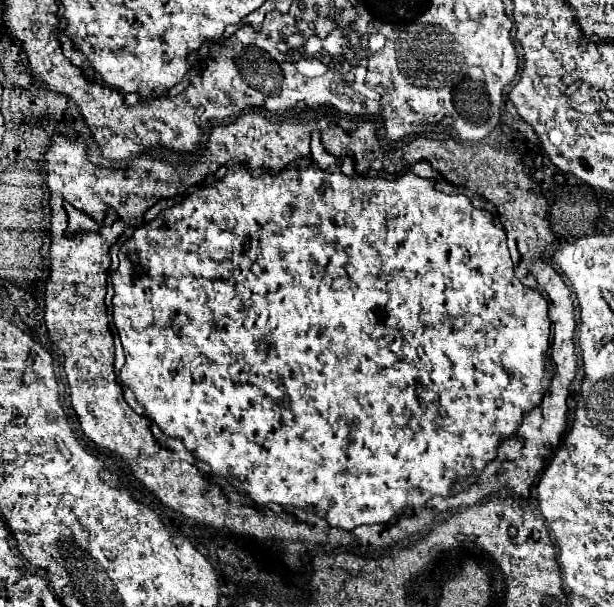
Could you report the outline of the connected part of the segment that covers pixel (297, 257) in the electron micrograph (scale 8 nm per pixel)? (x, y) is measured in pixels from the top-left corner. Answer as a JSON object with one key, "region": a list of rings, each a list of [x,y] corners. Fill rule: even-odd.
{"region":[[[245,112],[245,114],[241,114],[241,116],[239,116],[239,118],[237,118],[237,120],[235,120],[235,122],[233,122],[233,124],[229,124],[229,126],[215,126],[215,128],[213,128],[213,130],[211,130],[211,134],[209,134],[209,140],[207,140],[207,146],[205,146],[205,150],[203,150],[203,154],[201,154],[201,156],[197,156],[197,158],[195,158],[195,160],[193,160],[193,162],[187,162],[187,160],[181,160],[181,162],[179,162],[179,164],[177,164],[177,162],[169,162],[169,160],[165,160],[165,158],[155,158],[155,156],[151,156],[151,154],[141,154],[141,156],[137,156],[137,158],[133,158],[133,160],[131,160],[131,164],[129,164],[129,166],[127,166],[127,168],[103,168],[103,166],[95,166],[95,164],[91,164],[91,162],[89,162],[89,146],[87,146],[87,142],[85,142],[85,138],[79,138],[79,136],[65,136],[65,134],[61,134],[61,132],[55,132],[55,134],[53,134],[53,136],[51,136],[51,146],[49,146],[49,148],[47,148],[47,152],[45,152],[45,172],[47,172],[47,180],[45,180],[45,184],[47,184],[47,190],[49,190],[49,208],[51,208],[51,228],[49,228],[49,236],[51,236],[51,246],[49,246],[49,278],[47,278],[47,282],[45,282],[45,324],[47,324],[47,332],[49,332],[49,338],[51,338],[51,340],[53,340],[53,342],[55,342],[55,344],[57,344],[57,346],[59,346],[59,350],[61,350],[61,352],[63,352],[63,354],[65,354],[65,374],[67,374],[67,380],[69,380],[69,388],[71,388],[71,404],[73,404],[73,410],[75,410],[75,412],[77,412],[77,416],[79,416],[79,424],[81,424],[81,430],[83,430],[83,432],[85,432],[85,436],[89,436],[89,438],[91,438],[91,440],[93,440],[93,442],[95,442],[95,444],[97,444],[97,446],[103,446],[103,448],[107,448],[107,450],[111,450],[111,452],[117,452],[117,454],[119,454],[119,456],[121,456],[121,458],[123,458],[123,460],[127,460],[127,464],[129,464],[129,468],[131,468],[131,472],[133,472],[133,476],[135,476],[135,480],[137,480],[137,482],[141,482],[141,484],[143,484],[143,486],[145,486],[145,488],[147,488],[147,490],[149,490],[149,492],[153,492],[153,494],[155,494],[155,496],[157,496],[157,498],[159,498],[159,502],[161,502],[161,504],[163,504],[163,506],[167,506],[167,508],[171,508],[171,510],[175,510],[175,512],[179,512],[179,514],[183,514],[183,516],[185,516],[185,518],[191,518],[191,520],[195,520],[195,522],[199,522],[199,524],[207,524],[207,526],[213,526],[213,528],[227,528],[227,530],[229,530],[229,532],[233,532],[233,534],[239,534],[239,536],[247,536],[247,538],[255,538],[255,540],[257,540],[257,542],[259,542],[259,544],[261,544],[261,546],[265,546],[265,544],[273,544],[273,546],[275,546],[275,548],[277,548],[277,550],[279,550],[279,552],[281,552],[281,554],[283,554],[283,562],[285,562],[285,564],[287,564],[287,566],[289,566],[289,568],[301,568],[301,562],[303,562],[303,560],[301,560],[301,556],[303,556],[303,552],[305,552],[305,548],[301,548],[301,546],[303,546],[303,544],[305,544],[305,540],[303,540],[303,538],[301,538],[301,536],[299,536],[299,530],[285,530],[285,526],[283,526],[283,522],[285,522],[285,514],[283,514],[283,510],[279,510],[279,508],[277,508],[277,514],[271,514],[271,516],[269,516],[269,514],[265,514],[265,512],[263,512],[263,510],[257,510],[257,508],[255,508],[255,504],[257,504],[257,506],[265,506],[265,504],[269,504],[269,502],[277,502],[277,504],[281,504],[281,506],[293,506],[293,508],[299,508],[299,510],[305,510],[305,512],[311,512],[311,514],[313,514],[313,516],[319,516],[319,518],[323,518],[323,520],[325,520],[325,522],[327,522],[327,524],[329,524],[329,526],[331,526],[331,528],[337,528],[337,530],[353,530],[353,528],[355,528],[355,526],[361,526],[361,524],[389,524],[389,522],[395,522],[395,520],[397,520],[397,518],[399,518],[399,520],[398,520],[398,524],[393,524],[393,525],[388,525],[388,526],[386,526],[386,528],[385,528],[385,530],[384,530],[384,532],[382,532],[382,534],[381,534],[381,538],[385,538],[385,536],[387,536],[387,530],[389,530],[389,528],[391,528],[391,526],[403,526],[403,528],[399,528],[399,530],[395,530],[395,532],[407,532],[407,530],[409,530],[409,526],[411,526],[411,528],[413,528],[413,526],[417,526],[417,528],[419,528],[419,530],[417,530],[417,532],[413,532],[413,534],[409,534],[409,536],[405,536],[405,538],[410,538],[410,537],[412,537],[412,536],[414,536],[414,534],[415,534],[415,533],[416,533],[416,534],[419,534],[419,533],[421,533],[421,532],[422,532],[422,531],[423,531],[423,529],[424,529],[424,528],[425,528],[425,524],[424,524],[424,523],[425,523],[425,521],[426,521],[426,522],[428,522],[428,519],[429,519],[429,518],[430,518],[430,516],[429,516],[429,515],[425,515],[425,516],[424,516],[424,517],[425,517],[425,518],[426,518],[426,519],[425,519],[425,520],[424,520],[424,517],[423,517],[423,513],[424,513],[424,511],[425,511],[425,513],[430,513],[430,511],[431,511],[431,510],[432,510],[432,509],[435,509],[435,508],[438,508],[438,506],[440,506],[440,512],[443,512],[443,511],[446,511],[446,510],[447,510],[447,509],[449,509],[449,508],[466,508],[466,507],[469,507],[469,506],[472,506],[472,505],[474,505],[474,504],[476,504],[476,503],[477,503],[477,502],[479,502],[479,501],[480,501],[480,500],[483,500],[483,498],[487,498],[487,496],[491,496],[491,494],[493,494],[493,492],[497,492],[497,490],[499,490],[499,489],[500,489],[500,488],[506,488],[506,489],[507,489],[507,490],[509,490],[509,492],[511,492],[511,494],[514,494],[514,495],[515,495],[515,496],[517,496],[517,497],[522,497],[522,498],[523,498],[523,499],[527,499],[527,498],[528,498],[528,497],[529,497],[529,495],[530,495],[530,488],[531,488],[531,484],[533,484],[533,483],[534,483],[534,481],[535,481],[535,478],[537,478],[537,476],[539,476],[539,472],[541,472],[541,470],[543,470],[543,468],[545,468],[545,464],[547,464],[547,458],[551,458],[551,456],[553,456],[553,452],[555,452],[555,448],[557,448],[557,446],[559,446],[559,440],[561,440],[561,436],[563,436],[563,432],[565,432],[565,430],[567,430],[567,414],[568,414],[568,407],[567,407],[567,399],[568,399],[568,397],[569,397],[569,396],[570,396],[570,386],[571,386],[571,382],[573,382],[573,378],[575,378],[575,374],[577,374],[577,370],[578,370],[578,364],[577,364],[577,356],[575,356],[575,344],[573,344],[573,334],[575,334],[575,326],[577,326],[577,324],[575,324],[575,308],[573,308],[573,298],[571,298],[571,292],[569,292],[569,288],[567,288],[567,286],[565,286],[565,284],[563,284],[563,278],[561,278],[561,276],[559,276],[559,274],[557,274],[557,270],[555,270],[555,268],[553,268],[553,266],[551,266],[551,264],[549,264],[549,262],[547,262],[547,260],[545,260],[545,258],[529,258],[529,260],[521,260],[521,264],[519,264],[519,270],[517,270],[517,274],[519,274],[519,278],[521,278],[521,280],[519,280],[519,278],[517,278],[517,276],[515,276],[515,272],[513,272],[513,264],[514,264],[514,266],[515,266],[515,267],[517,267],[517,252],[519,252],[519,248],[517,248],[517,232],[507,232],[507,230],[503,230],[503,226],[501,226],[501,224],[505,224],[505,202],[507,202],[507,206],[509,206],[509,204],[511,204],[511,206],[513,206],[513,208],[515,208],[515,206],[517,206],[517,212],[521,212],[521,214],[523,214],[523,208],[525,208],[525,214],[527,214],[527,212],[529,212],[529,214],[531,214],[531,206],[533,206],[533,204],[535,204],[535,202],[537,202],[537,198],[539,198],[539,200],[541,200],[541,206],[537,206],[537,204],[535,204],[535,206],[533,206],[533,208],[539,208],[539,210],[543,210],[543,202],[545,202],[545,224],[547,224],[547,220],[549,220],[549,218],[547,218],[547,210],[549,210],[549,204],[547,204],[547,198],[545,198],[545,192],[543,192],[543,190],[541,190],[541,184],[539,184],[539,182],[535,182],[535,180],[533,180],[533,178],[531,178],[531,174],[529,174],[529,168],[527,168],[527,166],[525,166],[525,164],[523,164],[523,160],[521,160],[521,154],[519,154],[519,152],[517,152],[517,150],[507,150],[507,148],[497,148],[497,146],[489,146],[489,144],[463,144],[463,142],[457,142],[457,140],[455,140],[455,138],[447,138],[447,140],[443,140],[443,142],[439,142],[439,140],[431,140],[431,138],[425,138],[425,136],[417,136],[417,138],[415,138],[415,140],[411,140],[411,142],[409,142],[409,144],[401,144],[401,146],[399,146],[399,148],[397,148],[397,152],[395,152],[395,160],[399,160],[399,164],[403,164],[403,162],[405,162],[405,166],[411,166],[411,164],[415,164],[415,162],[419,162],[419,160],[423,160],[423,158],[425,158],[425,160],[427,160],[427,162],[429,162],[429,164],[431,164],[431,166],[433,166],[433,168],[435,168],[435,170],[437,170],[437,172],[439,172],[439,174],[441,174],[441,178],[443,178],[443,180],[447,180],[447,182],[453,182],[453,184],[459,184],[459,186],[467,186],[467,188],[468,188],[468,190],[469,190],[469,196],[449,196],[449,194],[445,194],[445,192],[441,192],[441,190],[437,190],[437,188],[435,188],[435,186],[437,186],[437,180],[435,180],[435,178],[421,178],[421,176],[417,176],[417,174],[413,174],[413,172],[407,172],[407,174],[401,174],[401,176],[395,176],[395,178],[391,178],[391,180],[389,180],[389,178],[387,178],[387,176],[385,176],[385,178],[383,178],[383,176],[363,176],[363,174],[361,174],[361,160],[365,160],[365,156],[367,156],[367,154],[377,154],[377,122],[375,122],[375,120],[359,120],[359,122],[355,122],[355,120],[347,120],[347,118],[343,118],[343,120],[339,120],[339,122],[335,122],[335,118],[333,118],[333,116],[331,116],[331,114],[327,114],[327,116],[319,116],[319,118],[315,118],[315,120],[283,120],[283,122],[271,122],[271,120],[269,120],[269,118],[265,118],[265,116],[263,116],[263,114],[259,114],[259,112]],[[313,128],[315,128],[315,130],[321,130],[321,138],[323,138],[323,144],[325,144],[325,150],[327,150],[327,152],[329,152],[329,154],[335,154],[335,156],[355,156],[355,170],[357,170],[357,172],[359,172],[359,174],[353,174],[353,176],[347,176],[347,174],[343,174],[343,172],[341,172],[341,162],[337,162],[337,164],[333,164],[333,166],[329,166],[329,168],[327,168],[327,170],[323,170],[323,168],[319,168],[319,166],[317,166],[317,162],[311,162],[311,164],[309,164],[309,166],[305,166],[305,168],[301,168],[301,166],[295,166],[295,168],[287,168],[287,166],[289,166],[289,164],[291,164],[291,162],[295,162],[295,160],[299,160],[299,158],[303,158],[303,156],[309,156],[309,134],[311,134],[311,130],[313,130]],[[227,162],[243,162],[243,164],[233,164],[233,166],[229,166],[229,168],[227,168],[227,174],[225,174],[225,176],[223,176],[223,178],[221,178],[221,180],[219,180],[219,182],[213,182],[213,184],[207,184],[207,186],[201,186],[201,190],[195,190],[195,192],[191,192],[191,194],[187,194],[187,196],[183,196],[183,200],[181,200],[181,202],[177,202],[177,204],[175,204],[175,206],[171,206],[171,208],[165,208],[165,210],[161,210],[161,212],[159,212],[159,214],[157,214],[157,218],[153,218],[153,220],[151,220],[151,222],[143,222],[143,224],[141,224],[141,222],[139,222],[139,220],[141,220],[141,218],[143,218],[143,212],[145,212],[145,210],[147,210],[147,208],[151,208],[151,206],[153,206],[153,204],[155,204],[155,202],[157,202],[157,200],[159,200],[159,198],[173,198],[173,196],[175,196],[175,172],[179,172],[179,170],[187,170],[187,172],[185,172],[185,174],[187,174],[187,176],[185,176],[185,180],[183,180],[183,184],[199,184],[199,182],[201,182],[201,180],[203,180],[203,178],[205,178],[205,176],[207,176],[207,174],[211,174],[211,172],[215,172],[215,170],[217,170],[217,168],[219,168],[219,166],[221,166],[221,164],[227,164]],[[245,166],[247,166],[247,168],[251,168],[251,170],[255,170],[255,168],[261,168],[261,166],[263,166],[263,168],[271,168],[271,170],[273,170],[273,172],[277,172],[277,168],[279,168],[279,166],[281,166],[281,170],[283,170],[283,168],[285,168],[285,170],[283,170],[283,172],[279,172],[279,174],[275,174],[275,182],[265,182],[265,180],[263,180],[263,178],[255,178],[255,176],[251,176],[251,172],[249,172],[249,170],[247,170],[247,168],[245,168]],[[482,196],[483,196],[483,198],[485,198],[485,200],[489,200],[489,202],[491,202],[491,206],[489,206],[489,210],[491,210],[491,212],[495,212],[495,214],[497,214],[497,216],[499,216],[499,220],[500,220],[500,223],[501,223],[501,224],[499,224],[499,222],[495,222],[495,214],[491,214],[491,212],[487,212],[487,210],[479,210],[479,208],[475,208],[475,207],[476,207],[476,204],[475,204],[475,203],[476,203],[476,202],[478,202],[478,198],[482,198]],[[69,203],[70,203],[70,204],[72,204],[72,205],[73,205],[73,206],[74,206],[74,207],[75,207],[75,208],[77,208],[77,210],[81,210],[81,212],[83,212],[83,214],[87,214],[87,216],[89,216],[89,218],[91,218],[91,220],[95,220],[95,222],[97,222],[97,224],[99,224],[99,226],[101,226],[101,230],[97,230],[97,232],[79,232],[79,234],[75,234],[75,236],[71,236],[71,238],[69,238],[69,236],[67,236],[67,234],[65,234],[65,230],[67,230],[67,226],[69,226],[69,218],[67,218],[67,210],[65,210],[65,204],[69,204]],[[109,208],[113,208],[113,210],[115,210],[115,212],[117,212],[117,214],[119,214],[119,220],[117,220],[117,222],[115,222],[115,224],[113,224],[113,226],[105,226],[105,224],[103,224],[103,222],[105,222],[105,218],[107,218],[107,210],[109,210]],[[131,222],[139,222],[139,224],[135,224],[135,230],[133,230],[133,236],[131,236],[131,238],[129,238],[129,240],[127,240],[127,242],[123,242],[123,244],[121,244],[121,250],[119,250],[119,268],[117,268],[117,270],[115,270],[115,272],[113,272],[113,274],[111,274],[111,280],[113,280],[113,288],[115,288],[115,294],[113,294],[113,300],[111,300],[111,302],[113,302],[113,320],[115,320],[115,328],[117,328],[117,332],[119,332],[119,338],[121,338],[121,344],[123,344],[123,352],[125,352],[125,366],[123,366],[123,370],[121,370],[121,384],[123,384],[123,386],[127,386],[127,388],[129,388],[129,390],[131,390],[131,392],[133,392],[133,394],[135,394],[135,398],[137,398],[137,402],[139,402],[139,404],[141,404],[141,406],[143,406],[143,408],[145,408],[145,416],[147,416],[147,418],[149,418],[149,420],[151,420],[151,422],[155,422],[155,424],[157,424],[157,428],[159,428],[159,430],[161,430],[161,432],[163,432],[163,434],[165,434],[165,436],[169,436],[169,438],[179,438],[179,440],[181,440],[181,442],[183,442],[183,444],[185,444],[185,448],[187,448],[187,452],[191,452],[191,456],[193,456],[193,458],[197,458],[197,460],[201,460],[201,462],[205,462],[205,464],[207,464],[207,466],[209,466],[209,474],[211,474],[211,476],[213,476],[213,478],[221,478],[221,480],[225,480],[225,482],[227,482],[227,484],[229,484],[229,486],[231,486],[231,488],[235,488],[235,490],[237,490],[237,492],[243,492],[243,494],[241,494],[241,500],[233,500],[233,506],[231,506],[231,502],[229,502],[229,500],[231,500],[231,496],[235,496],[235,490],[231,490],[231,488],[223,488],[223,486],[213,486],[213,484],[209,484],[209,482],[207,482],[207,478],[205,478],[205,476],[207,476],[207,466],[203,466],[203,464],[201,464],[201,462],[195,462],[195,460],[193,460],[193,458],[189,458],[189,454],[187,454],[187,452],[185,452],[185,450],[183,450],[183,444],[181,444],[181,442],[179,442],[179,440],[171,440],[171,446],[169,446],[169,448],[171,448],[171,452],[169,452],[169,450],[165,450],[165,448],[163,448],[163,446],[161,446],[161,444],[157,444],[157,440],[155,440],[155,438],[153,438],[153,434],[151,434],[151,422],[149,422],[149,420],[147,420],[147,418],[145,418],[145,416],[139,416],[139,414],[135,414],[135,412],[133,412],[133,410],[131,410],[131,408],[129,408],[129,406],[127,406],[127,402],[125,402],[125,400],[123,400],[123,390],[121,390],[121,386],[119,386],[119,384],[117,384],[117,380],[115,380],[115,368],[113,368],[113,360],[115,360],[115,348],[103,348],[103,346],[99,346],[99,348],[97,348],[97,346],[95,346],[95,344],[87,344],[87,342],[97,342],[97,340],[99,340],[99,342],[103,342],[103,340],[111,340],[111,332],[109,332],[109,328],[107,328],[107,308],[105,308],[105,302],[103,302],[103,300],[105,300],[105,292],[107,292],[107,285],[108,285],[108,277],[109,277],[109,275],[110,275],[110,271],[111,271],[111,270],[110,270],[110,265],[111,265],[111,259],[110,259],[110,255],[109,255],[109,253],[110,253],[110,248],[109,248],[109,246],[111,246],[111,244],[113,244],[113,242],[115,242],[115,240],[117,240],[117,238],[119,238],[119,236],[121,236],[121,234],[123,234],[123,230],[125,230],[125,228],[127,228],[127,226],[129,226],[129,224],[131,224]],[[535,284],[537,284],[537,286],[539,286],[539,288],[541,288],[541,292],[543,292],[543,294],[545,294],[545,296],[547,296],[547,298],[549,298],[549,299],[550,299],[550,301],[551,301],[551,303],[552,303],[552,304],[551,304],[551,310],[549,310],[549,302],[547,302],[547,298],[545,298],[545,296],[543,296],[543,294],[541,294],[541,292],[539,292],[539,290],[537,290],[537,288],[529,288],[529,286],[535,286]],[[555,298],[561,298],[561,306],[559,306],[559,316],[551,316],[551,320],[553,320],[553,322],[557,322],[557,318],[559,318],[559,322],[558,322],[558,323],[559,323],[559,328],[556,328],[556,327],[555,327],[555,342],[553,342],[553,346],[551,346],[551,352],[549,352],[549,336],[551,336],[551,322],[549,322],[549,316],[547,316],[547,310],[549,310],[549,312],[553,312],[553,308],[557,308],[557,306],[555,306]],[[99,314],[103,314],[103,320],[105,320],[105,322],[101,322],[101,328],[99,328],[99,324],[97,324],[97,328],[93,328],[93,324],[91,324],[91,328],[87,328],[87,330],[83,330],[83,320],[99,320],[99,318],[97,318],[97,316],[99,316]],[[517,430],[519,430],[519,442],[517,442],[517,440],[511,440],[511,442],[505,442],[505,444],[503,444],[503,446],[501,446],[501,442],[503,442],[503,440],[507,440],[507,438],[511,438],[511,436],[513,436],[513,438],[517,438]]]}

